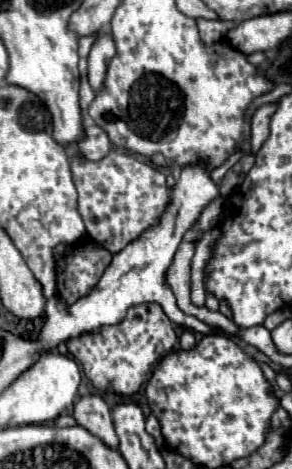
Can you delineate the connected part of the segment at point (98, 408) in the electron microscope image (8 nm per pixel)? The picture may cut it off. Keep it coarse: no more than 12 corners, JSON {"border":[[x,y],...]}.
{"border":[[99,393],[79,397],[73,417],[117,447],[111,413]]}

